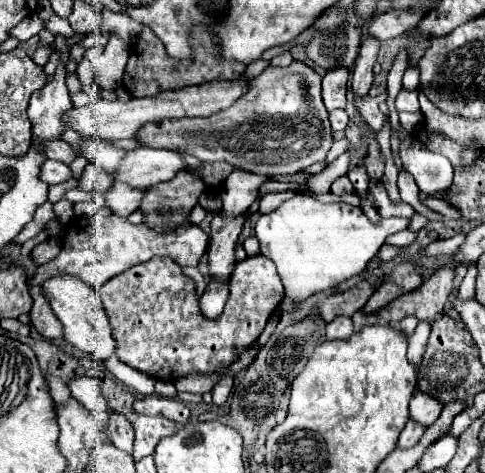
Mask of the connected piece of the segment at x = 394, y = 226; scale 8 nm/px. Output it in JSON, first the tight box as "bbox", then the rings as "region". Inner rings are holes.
{"bbox":[254,193,408,301],"region":[[[296,193],[276,211],[261,215],[255,224],[254,234],[261,254],[276,263],[286,295],[302,301],[362,273],[368,261],[384,245],[384,239],[406,227],[408,219],[390,217],[380,223],[372,223],[360,207],[342,201],[320,203],[306,193]]]}

